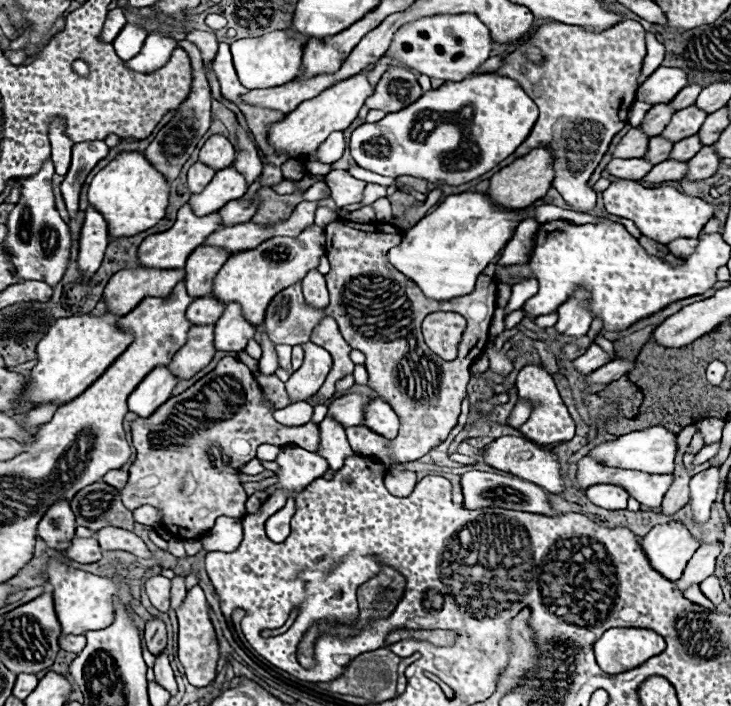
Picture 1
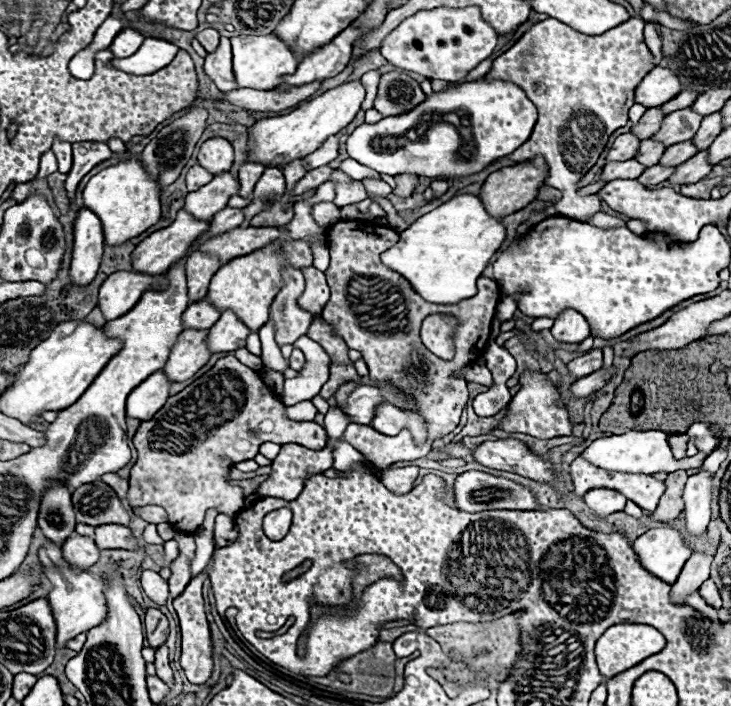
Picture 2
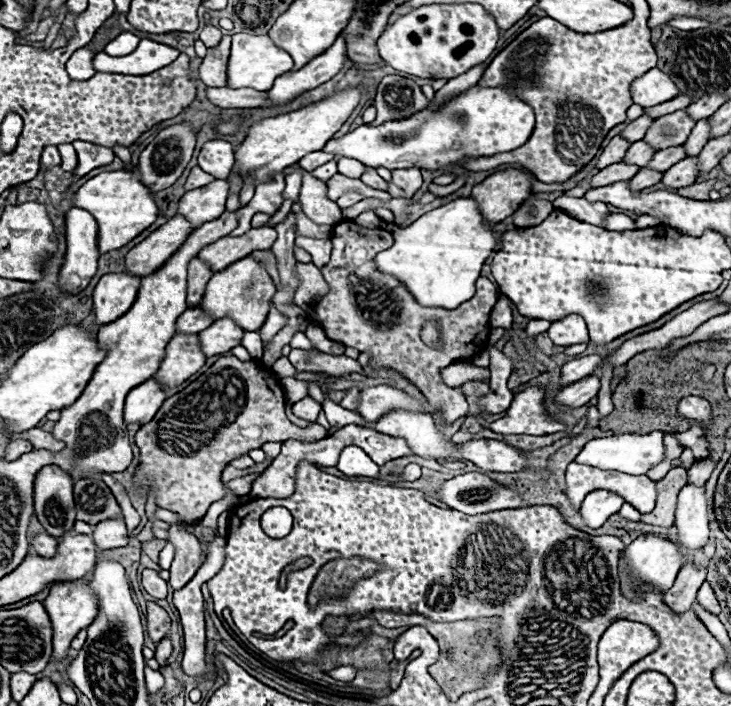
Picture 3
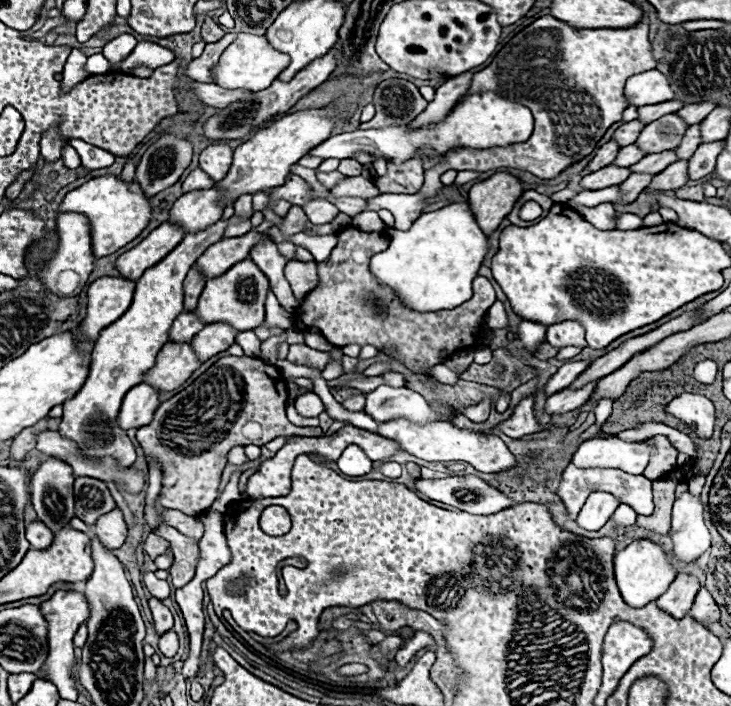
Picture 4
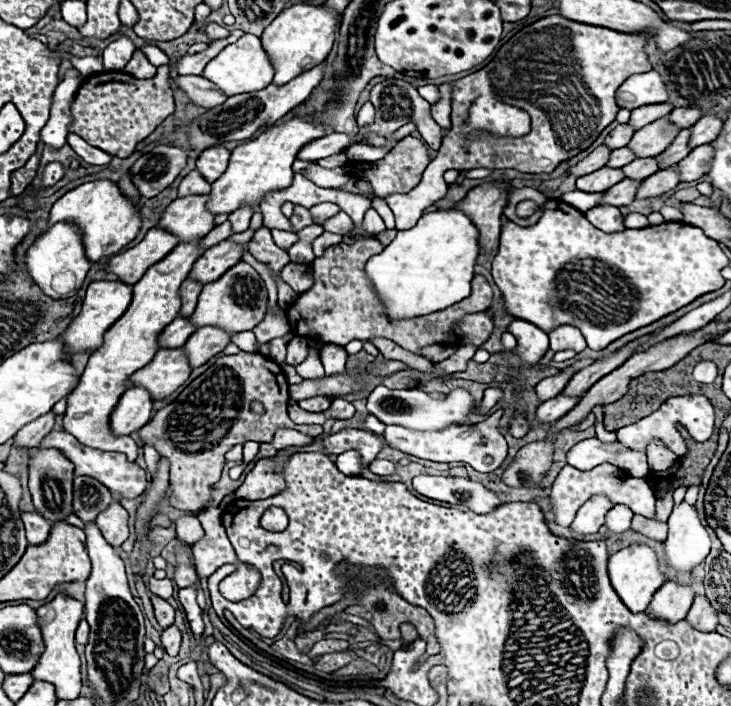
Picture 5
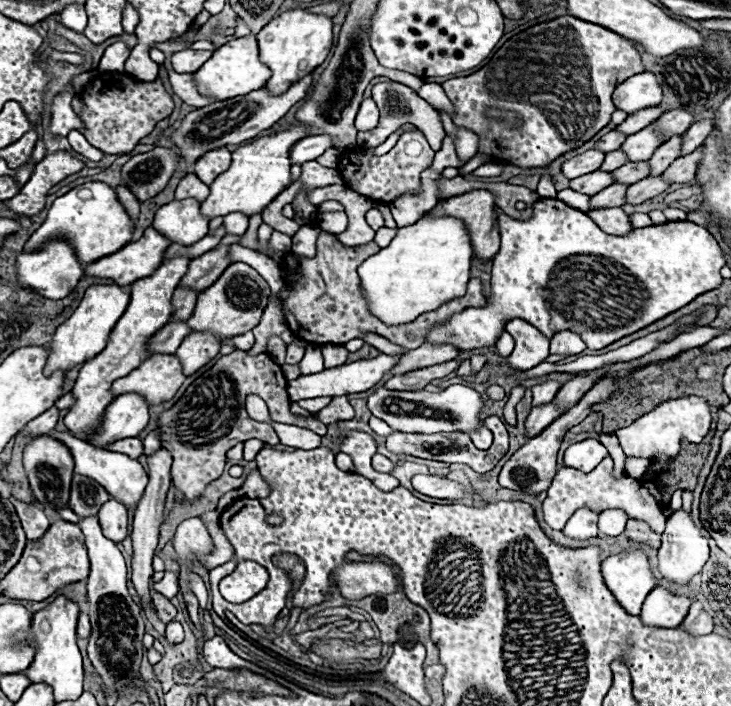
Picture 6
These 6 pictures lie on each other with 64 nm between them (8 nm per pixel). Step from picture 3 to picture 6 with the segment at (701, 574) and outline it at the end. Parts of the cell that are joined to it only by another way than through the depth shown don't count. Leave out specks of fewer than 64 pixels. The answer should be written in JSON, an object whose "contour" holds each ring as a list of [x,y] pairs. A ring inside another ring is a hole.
{"contour":[[[654,588],[642,606],[640,618],[644,626],[674,628],[682,624],[688,608],[690,600],[686,596],[674,596],[666,588]]]}

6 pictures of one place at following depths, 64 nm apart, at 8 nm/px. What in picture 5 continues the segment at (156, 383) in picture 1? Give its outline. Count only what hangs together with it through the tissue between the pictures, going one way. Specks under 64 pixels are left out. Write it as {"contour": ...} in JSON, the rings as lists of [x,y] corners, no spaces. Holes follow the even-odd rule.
{"contour":[[[142,388],[126,390],[110,414],[110,430],[114,436],[128,436],[150,422],[152,398]]]}

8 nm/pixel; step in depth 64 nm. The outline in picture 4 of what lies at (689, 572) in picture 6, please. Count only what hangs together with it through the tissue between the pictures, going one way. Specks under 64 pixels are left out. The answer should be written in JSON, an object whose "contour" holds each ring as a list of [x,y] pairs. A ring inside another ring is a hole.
{"contour":[[[684,492],[672,510],[672,556],[678,562],[692,562],[698,560],[706,550],[710,550],[710,534],[704,526],[700,498],[690,496]]]}

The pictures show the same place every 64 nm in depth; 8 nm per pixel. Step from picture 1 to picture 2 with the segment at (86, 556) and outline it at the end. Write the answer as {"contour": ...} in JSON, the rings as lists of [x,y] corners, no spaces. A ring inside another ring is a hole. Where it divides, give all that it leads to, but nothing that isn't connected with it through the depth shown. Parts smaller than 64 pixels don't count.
{"contour":[[[72,534],[62,544],[62,558],[64,558],[64,562],[68,562],[76,570],[82,570],[82,572],[88,570],[92,564],[96,564],[98,556],[100,556],[100,550],[96,548],[94,540],[88,538],[88,536]]]}

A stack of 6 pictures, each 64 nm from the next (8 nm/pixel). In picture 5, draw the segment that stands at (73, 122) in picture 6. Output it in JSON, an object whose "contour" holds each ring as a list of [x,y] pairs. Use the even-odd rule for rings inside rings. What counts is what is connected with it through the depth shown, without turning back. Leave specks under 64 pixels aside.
{"contour":[[[66,72],[66,78],[54,90],[50,120],[40,132],[42,142],[50,148],[60,148],[62,142],[66,140],[66,136],[68,136],[68,128],[70,128],[70,122],[72,122],[70,102],[74,98],[76,90],[80,88],[82,78],[84,76],[80,72]]]}

